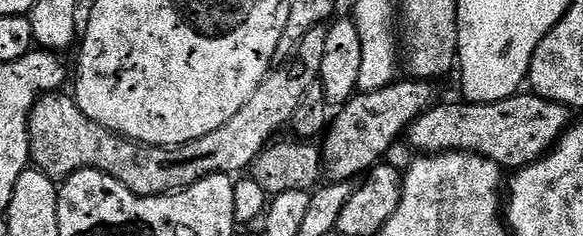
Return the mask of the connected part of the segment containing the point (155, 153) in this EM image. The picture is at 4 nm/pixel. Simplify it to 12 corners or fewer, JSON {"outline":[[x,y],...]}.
{"outline":[[310,29],[226,125],[173,147],[90,121],[71,94],[28,118],[31,162],[57,181],[113,175],[135,195],[239,176],[320,78]]}

